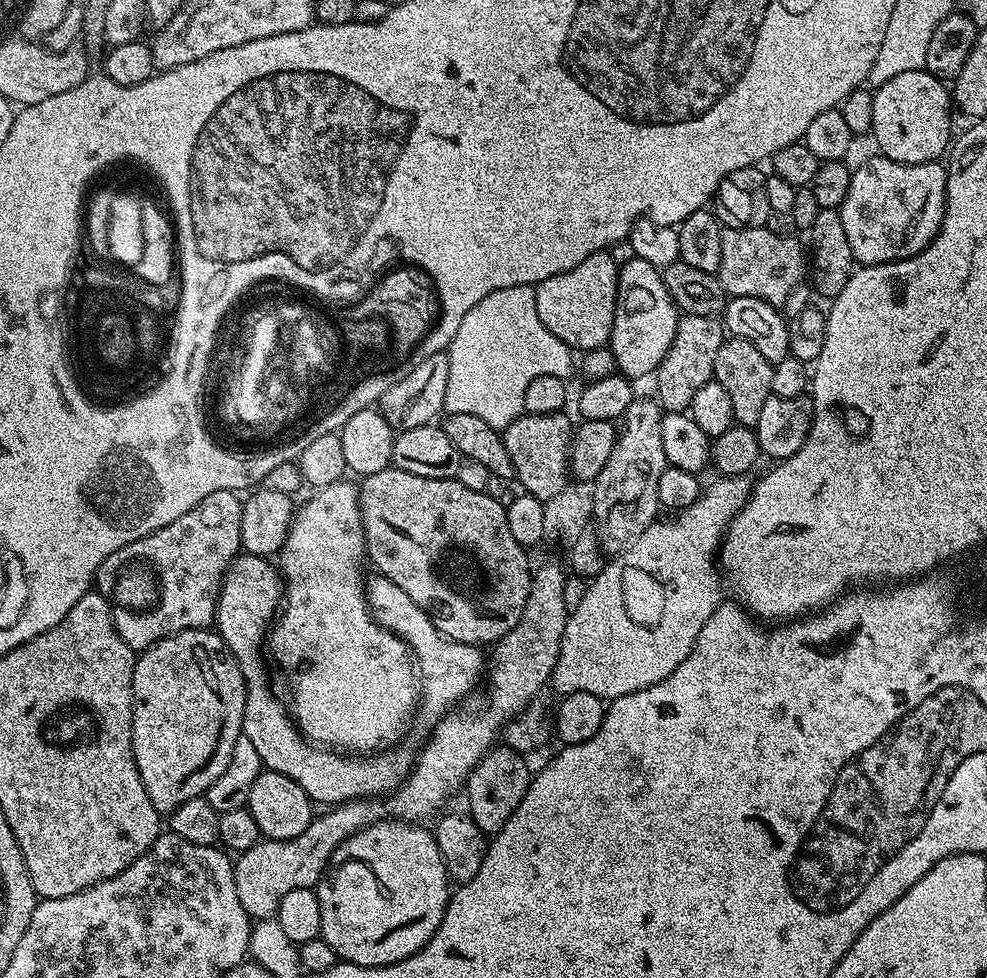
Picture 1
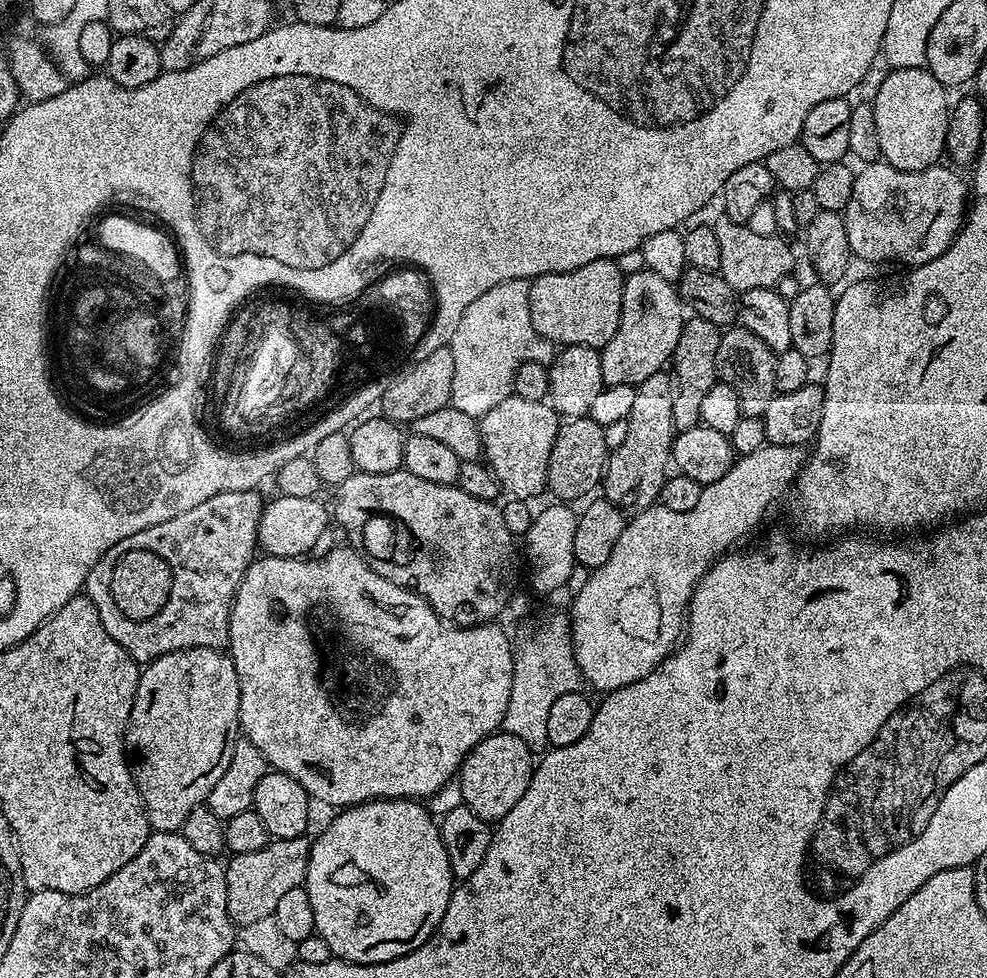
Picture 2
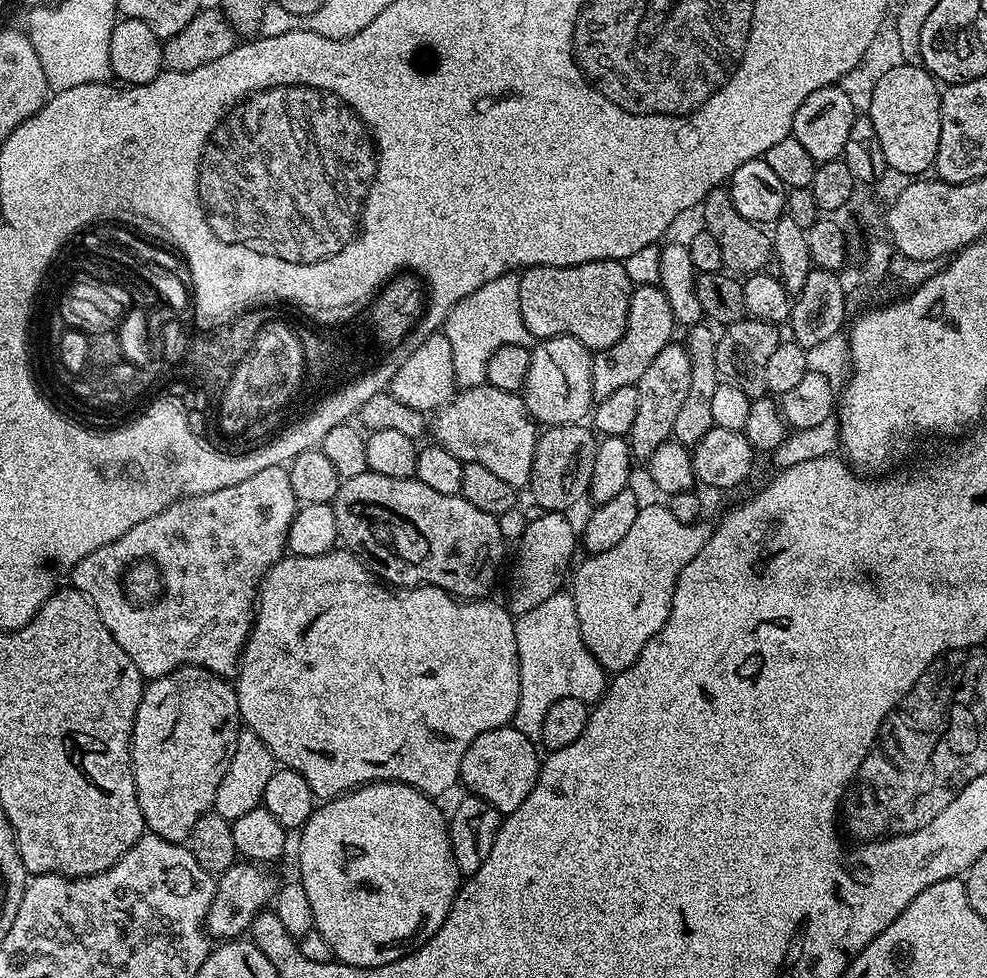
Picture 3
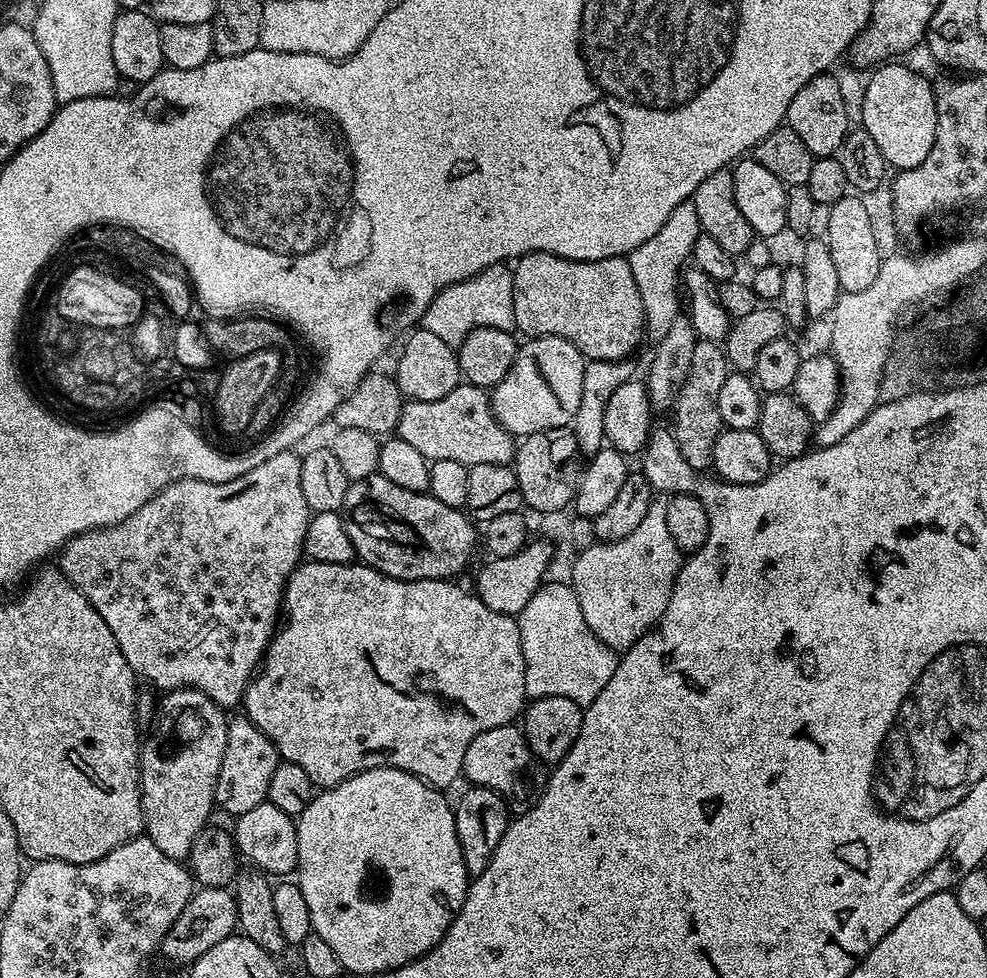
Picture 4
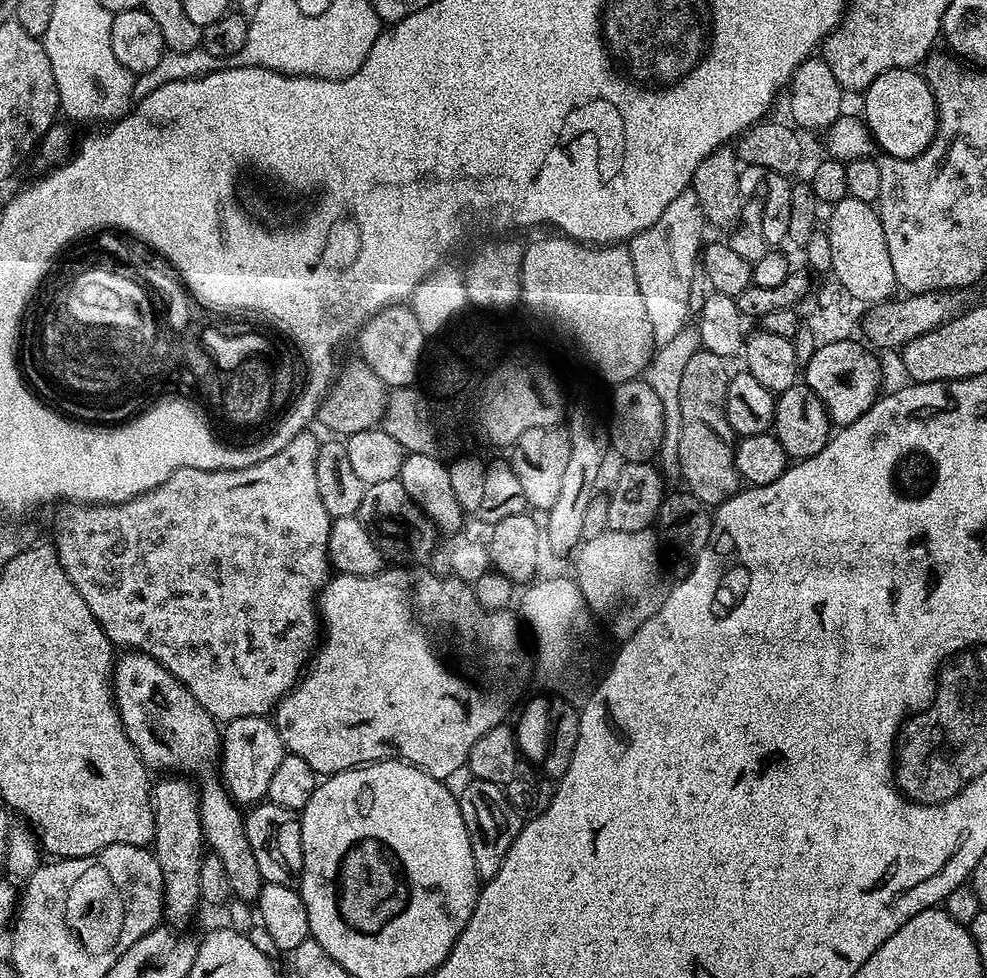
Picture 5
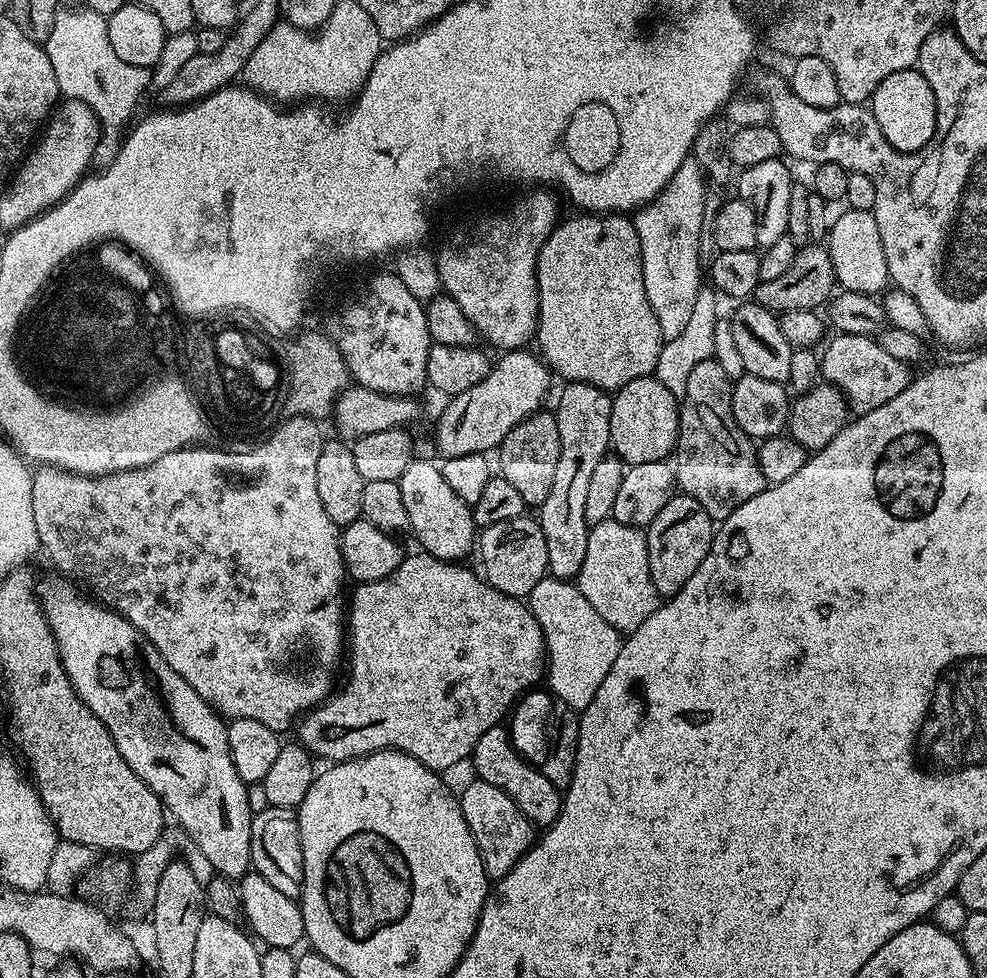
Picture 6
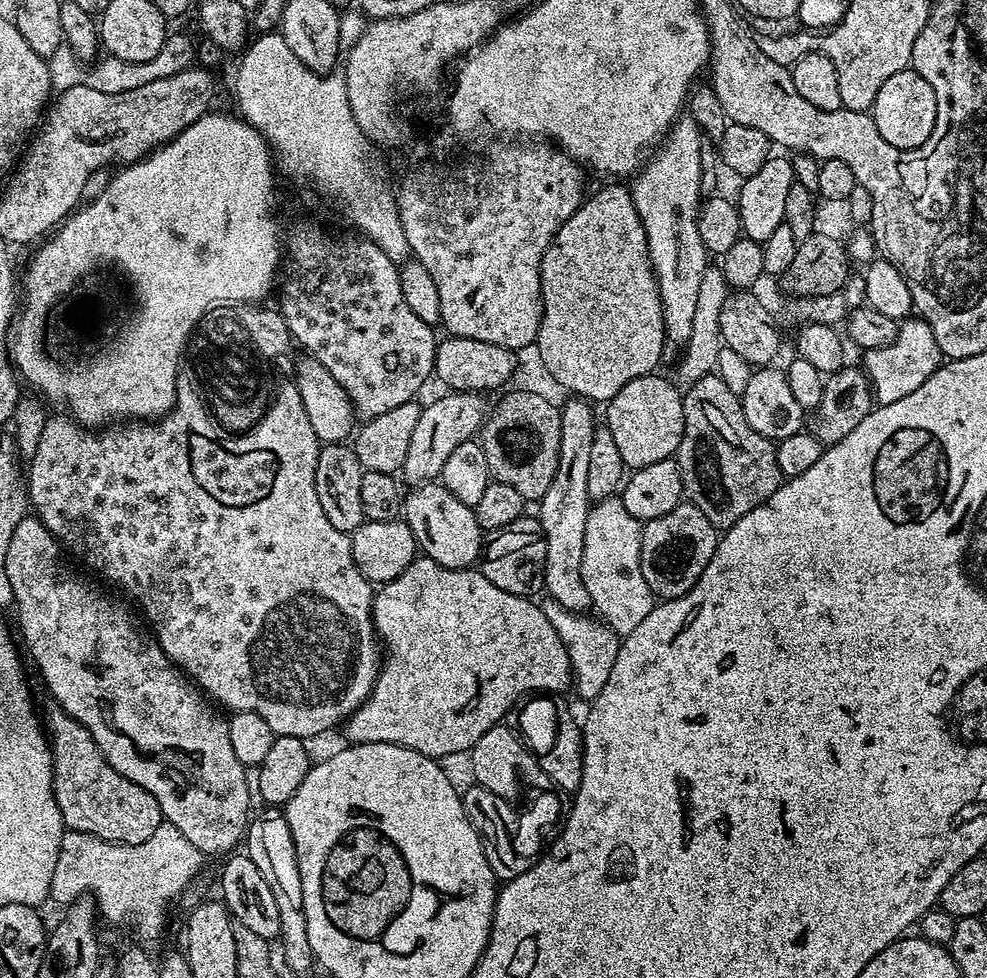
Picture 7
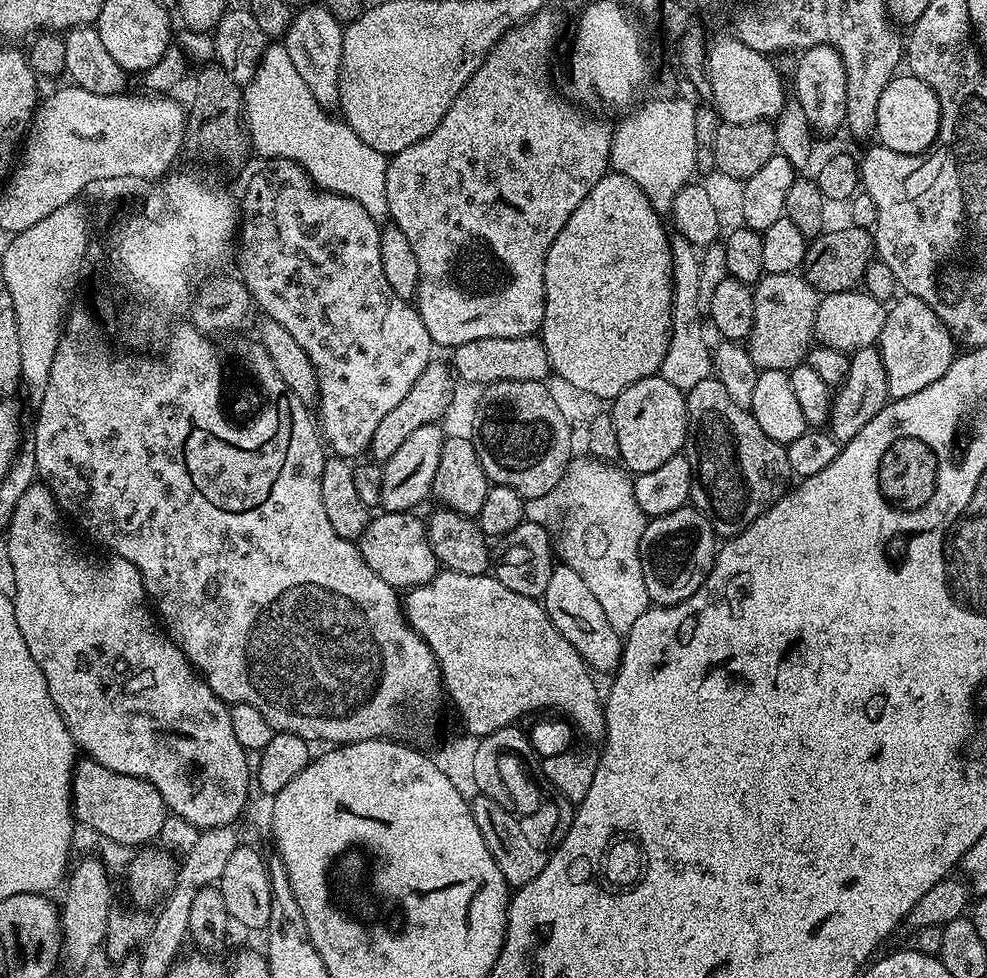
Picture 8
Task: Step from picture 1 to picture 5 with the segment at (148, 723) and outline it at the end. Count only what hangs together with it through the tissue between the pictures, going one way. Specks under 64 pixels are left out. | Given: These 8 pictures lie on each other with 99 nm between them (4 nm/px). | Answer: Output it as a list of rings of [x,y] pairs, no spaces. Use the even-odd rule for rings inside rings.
[[[172,778],[176,780],[156,780],[152,789],[152,813],[154,814],[154,851],[158,866],[162,866],[164,879],[164,916],[167,923],[172,926],[184,924],[196,912],[196,907],[201,907],[200,891],[198,890],[198,874],[202,870],[202,862],[206,855],[204,831],[200,821],[200,801],[198,788],[191,784],[188,778]]]

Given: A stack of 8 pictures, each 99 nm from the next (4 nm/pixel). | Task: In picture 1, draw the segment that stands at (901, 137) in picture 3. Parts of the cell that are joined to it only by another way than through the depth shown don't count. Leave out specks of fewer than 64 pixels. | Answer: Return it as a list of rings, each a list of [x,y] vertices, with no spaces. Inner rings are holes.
[[[924,68],[910,70],[899,74],[872,92],[874,98],[874,122],[872,123],[871,139],[876,139],[879,155],[903,164],[931,164],[939,161],[949,151],[953,139],[952,112],[953,99],[945,81],[932,76]]]

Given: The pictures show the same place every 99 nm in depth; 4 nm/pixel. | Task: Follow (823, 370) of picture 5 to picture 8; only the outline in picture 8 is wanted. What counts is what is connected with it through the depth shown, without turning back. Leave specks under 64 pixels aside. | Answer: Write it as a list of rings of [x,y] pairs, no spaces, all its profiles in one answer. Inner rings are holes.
[[[907,294],[893,299],[885,311],[878,347],[882,354],[882,364],[886,366],[888,394],[892,400],[910,398],[910,394],[926,390],[930,382],[938,382],[938,378],[950,370],[958,355],[958,341],[942,322],[942,318],[938,318],[938,314],[930,310],[922,298]]]

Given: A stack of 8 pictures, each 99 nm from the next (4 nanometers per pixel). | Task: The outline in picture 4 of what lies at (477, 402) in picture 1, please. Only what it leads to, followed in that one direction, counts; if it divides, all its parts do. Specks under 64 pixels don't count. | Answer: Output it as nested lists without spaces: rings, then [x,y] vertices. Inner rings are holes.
[[[507,263],[495,264],[486,268],[477,276],[458,282],[455,291],[460,292],[460,308],[440,308],[439,303],[432,304],[424,315],[422,328],[442,338],[450,347],[459,349],[463,340],[476,328],[516,328],[514,318],[514,286],[512,268]]]

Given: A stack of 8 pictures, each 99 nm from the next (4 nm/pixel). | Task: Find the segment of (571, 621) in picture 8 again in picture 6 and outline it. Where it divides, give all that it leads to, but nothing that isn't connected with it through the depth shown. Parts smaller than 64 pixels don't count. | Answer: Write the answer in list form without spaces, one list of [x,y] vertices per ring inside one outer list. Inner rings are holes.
[[[565,383],[560,392],[560,405],[554,408],[560,435],[558,466],[554,470],[554,482],[546,502],[538,505],[540,529],[546,538],[548,571],[560,580],[575,581],[582,570],[582,558],[586,558],[588,529],[586,522],[586,490],[590,490],[590,477],[602,458],[610,452],[610,410],[612,396],[593,384]]]

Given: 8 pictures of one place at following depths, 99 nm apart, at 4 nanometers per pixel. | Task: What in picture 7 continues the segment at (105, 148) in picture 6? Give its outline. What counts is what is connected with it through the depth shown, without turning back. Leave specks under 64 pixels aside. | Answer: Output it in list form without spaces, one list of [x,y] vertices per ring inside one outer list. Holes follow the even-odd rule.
[[[172,32],[164,40],[162,49],[158,50],[158,54],[154,58],[150,58],[149,62],[128,63],[122,59],[106,56],[95,61],[91,66],[85,67],[88,69],[80,71],[80,68],[82,68],[81,61],[77,59],[67,45],[63,44],[47,59],[51,84],[53,89],[58,92],[78,84],[86,84],[90,88],[104,93],[128,92],[128,90],[135,90],[145,86],[145,84],[151,84],[155,80],[174,76],[178,72],[193,67],[197,61],[195,45],[195,41],[191,41],[186,35]]]

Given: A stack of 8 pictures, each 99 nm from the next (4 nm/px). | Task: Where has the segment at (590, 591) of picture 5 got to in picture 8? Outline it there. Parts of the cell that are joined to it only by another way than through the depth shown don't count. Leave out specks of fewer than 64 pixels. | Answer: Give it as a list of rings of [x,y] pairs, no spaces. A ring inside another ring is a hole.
[[[573,459],[553,492],[527,501],[526,516],[547,525],[548,520],[558,519],[560,512],[564,515],[560,540],[558,536],[559,559],[590,586],[594,598],[602,602],[610,626],[627,634],[650,607],[646,578],[642,578],[640,569],[640,543],[646,517],[638,502],[634,502],[633,477],[623,467],[606,460],[587,459]]]

